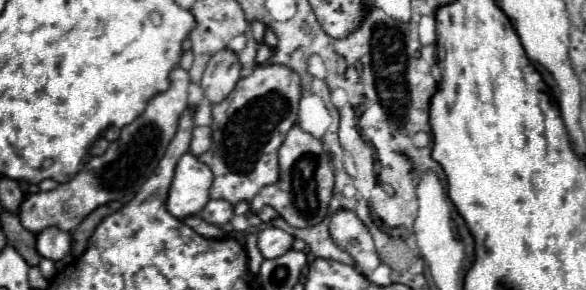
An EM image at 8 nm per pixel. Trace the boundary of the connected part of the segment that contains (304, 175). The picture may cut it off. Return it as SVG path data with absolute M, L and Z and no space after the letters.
M294 125L286 139L282 141L278 149L278 165L280 165L280 177L276 183L266 185L252 201L250 211L256 215L262 205L270 205L278 211L280 217L284 217L292 227L310 227L326 219L328 215L328 201L332 197L334 189L334 171L328 155L322 149L322 143L314 139L312 135L304 133L298 125Z

